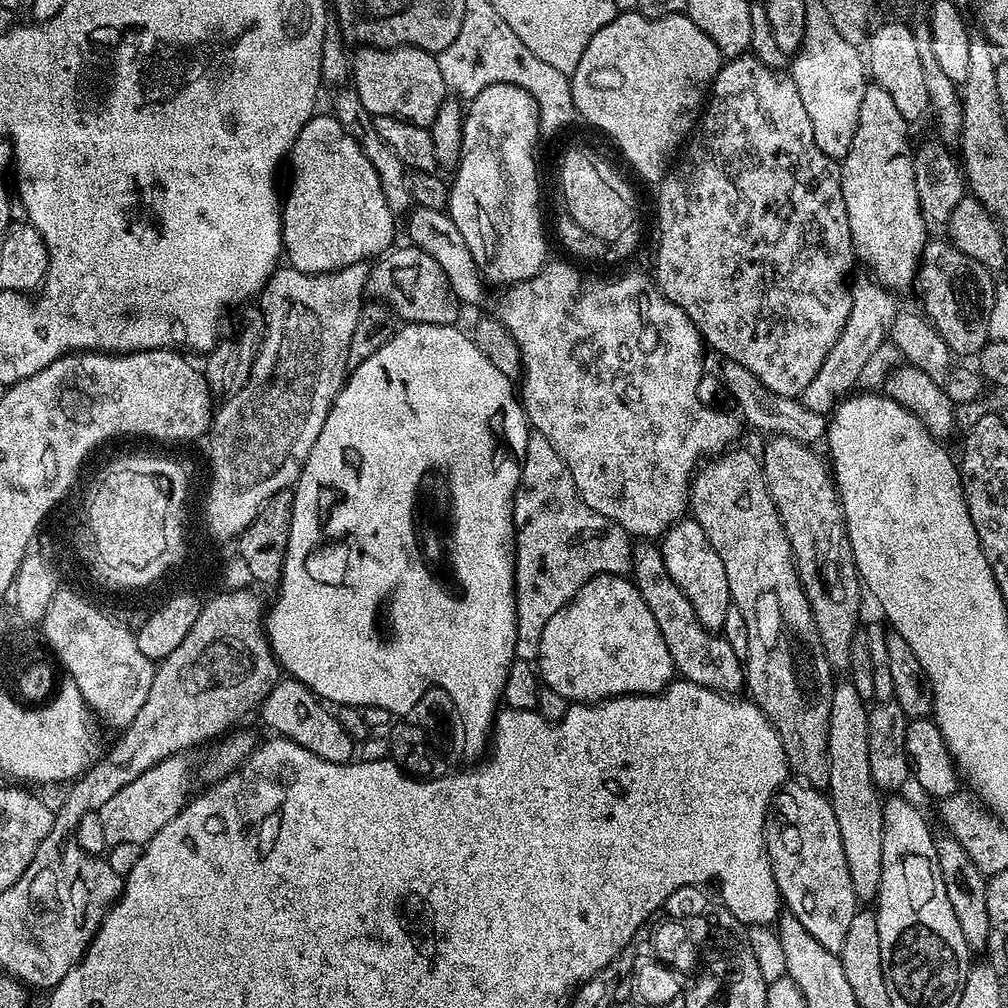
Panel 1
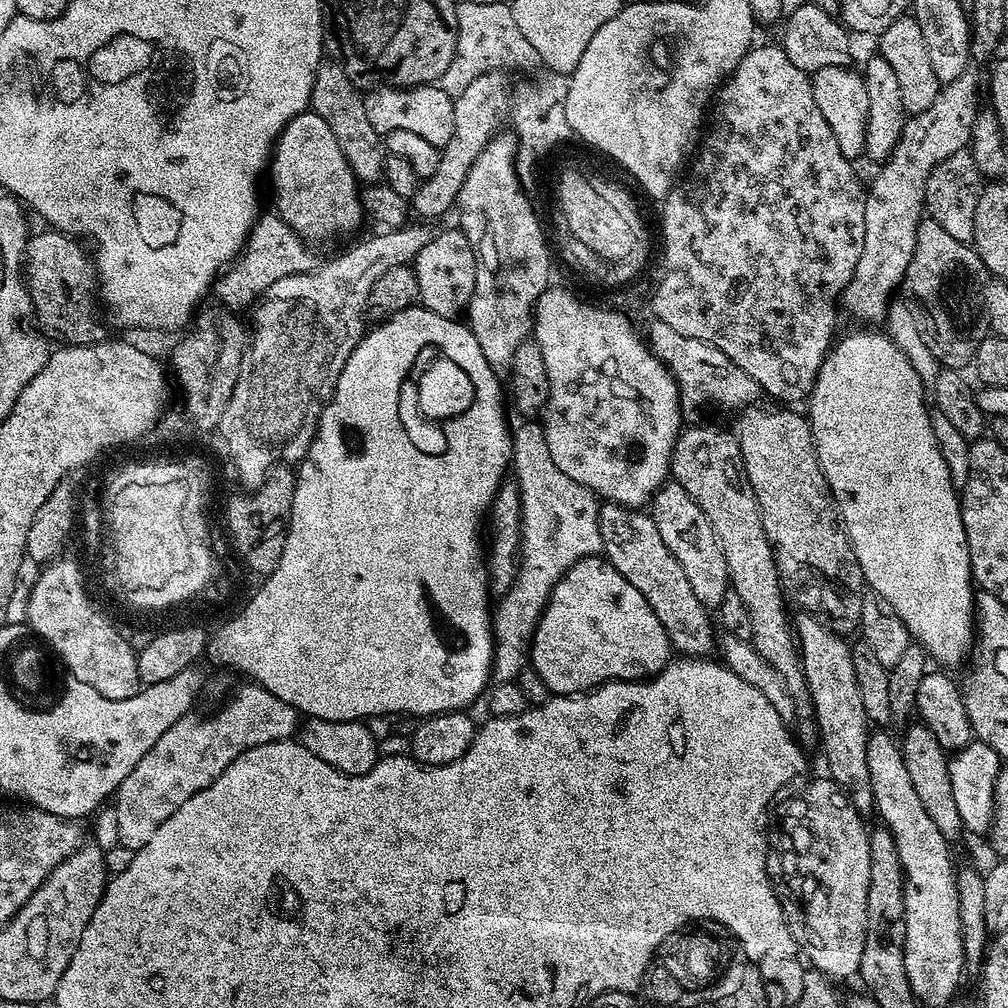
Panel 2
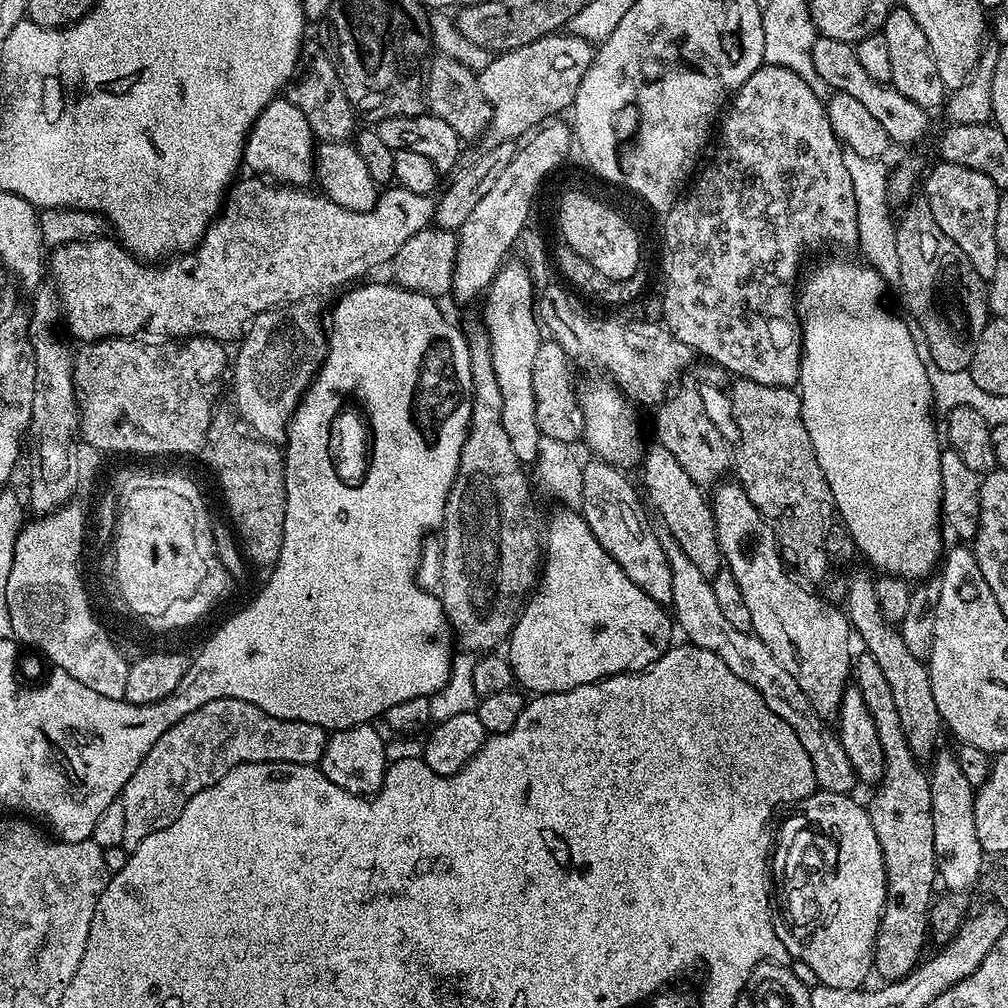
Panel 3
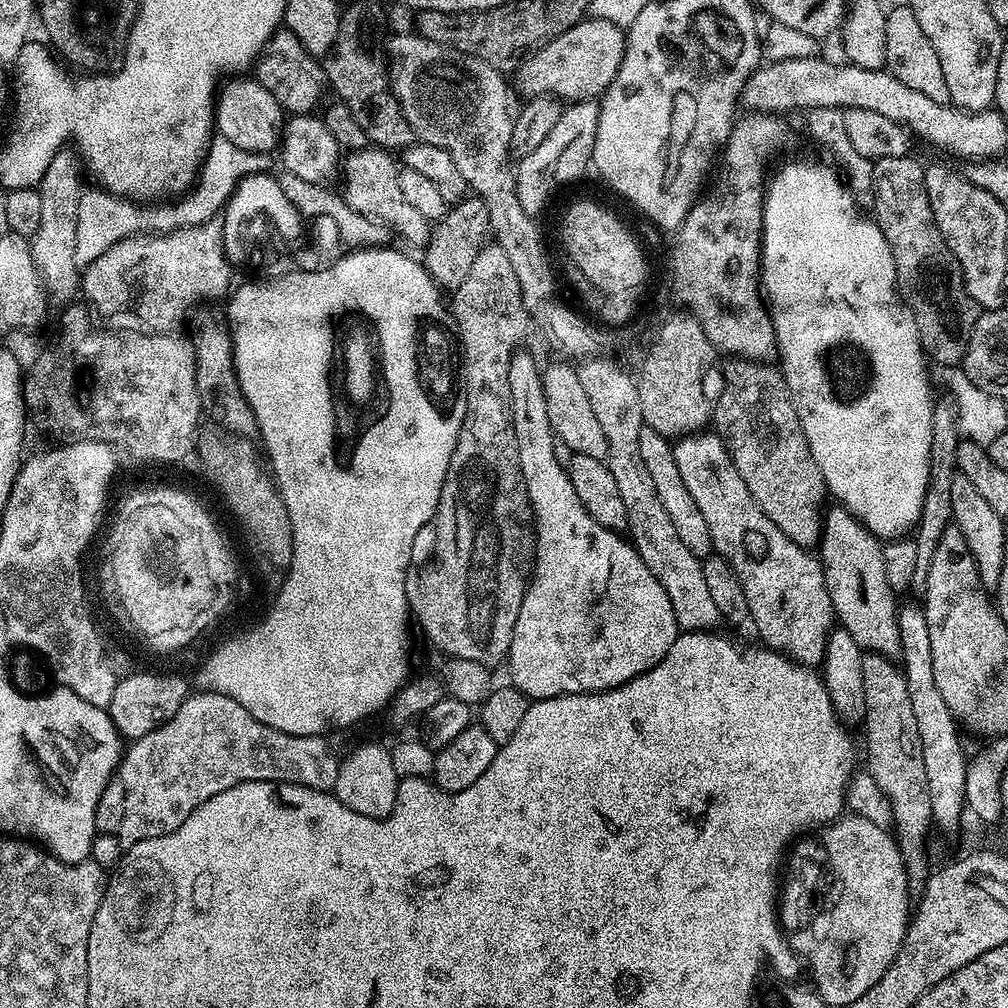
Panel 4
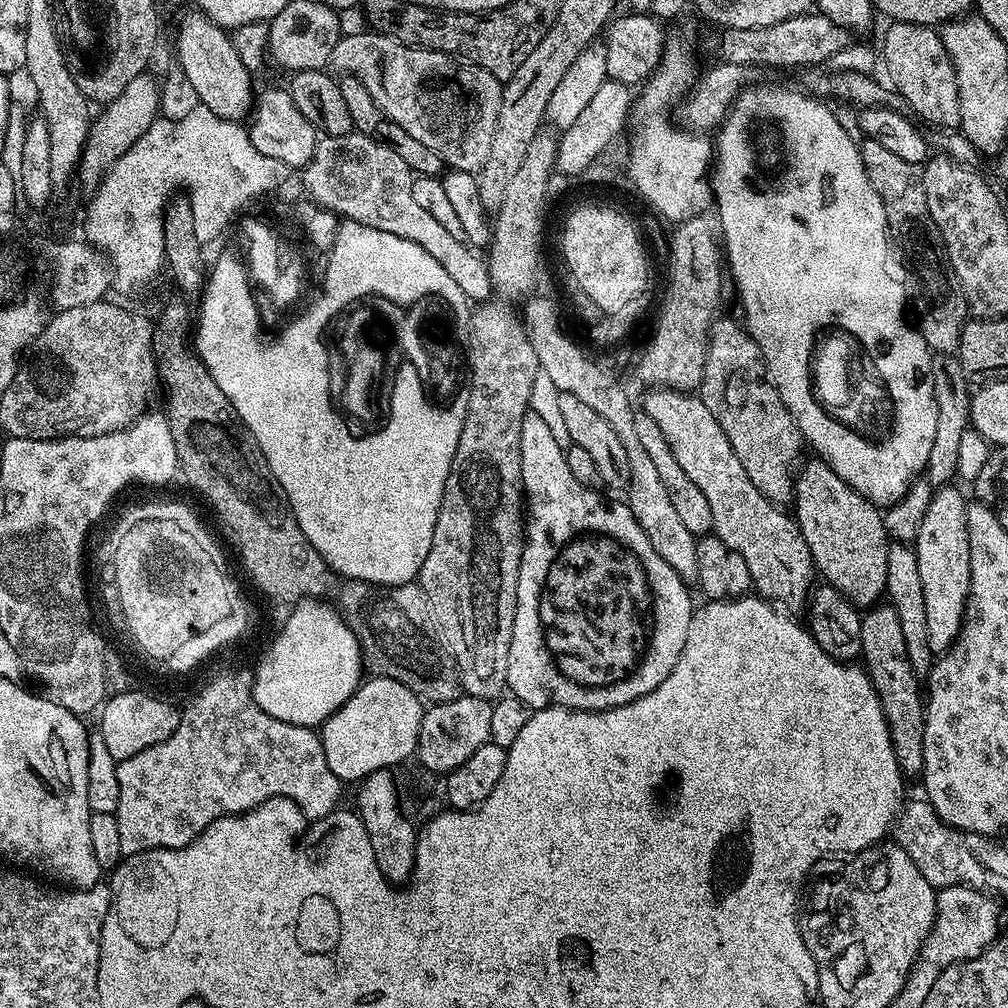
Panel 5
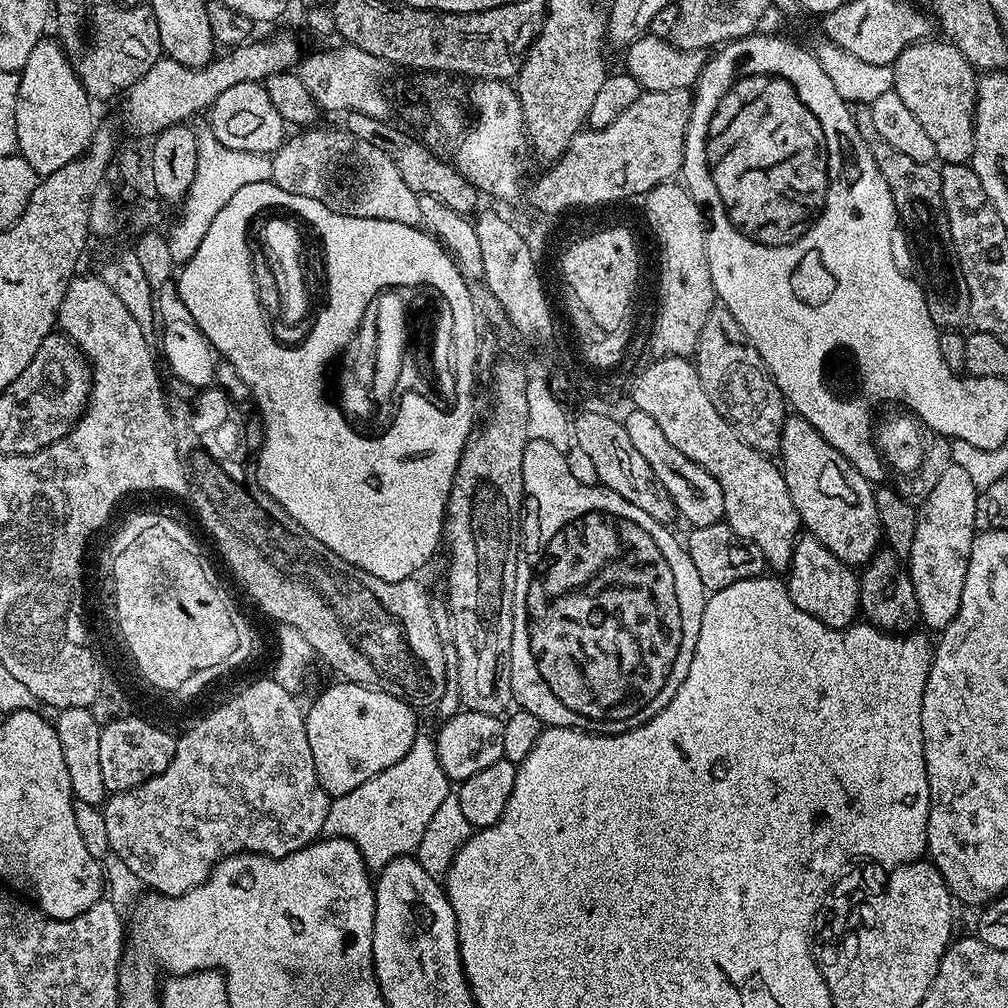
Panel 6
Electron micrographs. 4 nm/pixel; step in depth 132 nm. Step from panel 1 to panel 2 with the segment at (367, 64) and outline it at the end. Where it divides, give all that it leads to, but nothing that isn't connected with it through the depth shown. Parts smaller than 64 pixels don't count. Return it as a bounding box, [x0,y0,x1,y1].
[364,84,454,150]

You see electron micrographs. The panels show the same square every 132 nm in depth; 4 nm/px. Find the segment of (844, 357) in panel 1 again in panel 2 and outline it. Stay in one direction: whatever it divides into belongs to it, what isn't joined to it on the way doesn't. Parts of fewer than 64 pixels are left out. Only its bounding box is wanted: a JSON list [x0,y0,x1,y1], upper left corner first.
[842,70,982,321]

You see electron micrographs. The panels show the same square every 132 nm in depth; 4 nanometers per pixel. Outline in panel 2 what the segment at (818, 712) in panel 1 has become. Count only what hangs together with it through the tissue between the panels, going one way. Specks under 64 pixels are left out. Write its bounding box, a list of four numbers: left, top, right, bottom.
[671,426,818,746]

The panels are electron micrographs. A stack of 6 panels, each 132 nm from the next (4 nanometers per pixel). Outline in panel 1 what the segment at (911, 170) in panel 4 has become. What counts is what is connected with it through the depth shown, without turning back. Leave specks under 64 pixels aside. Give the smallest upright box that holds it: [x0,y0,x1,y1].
[914,239,996,357]

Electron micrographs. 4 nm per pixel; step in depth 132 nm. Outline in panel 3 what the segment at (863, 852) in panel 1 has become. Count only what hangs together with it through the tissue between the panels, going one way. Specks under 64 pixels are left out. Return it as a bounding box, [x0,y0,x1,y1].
[711,483,854,721]

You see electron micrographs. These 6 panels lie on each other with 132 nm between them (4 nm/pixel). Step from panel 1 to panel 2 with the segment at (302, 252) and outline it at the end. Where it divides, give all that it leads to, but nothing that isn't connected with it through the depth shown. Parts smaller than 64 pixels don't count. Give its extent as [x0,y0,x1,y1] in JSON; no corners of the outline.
[270,110,365,245]

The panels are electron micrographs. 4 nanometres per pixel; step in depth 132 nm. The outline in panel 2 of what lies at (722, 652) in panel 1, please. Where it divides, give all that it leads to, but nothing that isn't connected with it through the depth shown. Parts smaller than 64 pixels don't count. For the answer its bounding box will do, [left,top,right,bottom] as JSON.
[599,502,718,658]

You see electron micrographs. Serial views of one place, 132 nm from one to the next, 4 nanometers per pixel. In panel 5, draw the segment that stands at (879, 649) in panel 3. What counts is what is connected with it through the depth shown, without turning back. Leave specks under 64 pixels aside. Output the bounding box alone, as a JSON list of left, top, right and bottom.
[794,458,890,610]

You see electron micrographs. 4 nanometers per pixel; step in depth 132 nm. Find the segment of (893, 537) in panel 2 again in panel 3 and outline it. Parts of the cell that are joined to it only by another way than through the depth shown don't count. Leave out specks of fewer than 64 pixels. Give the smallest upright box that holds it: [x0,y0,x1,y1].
[794,260,942,582]

